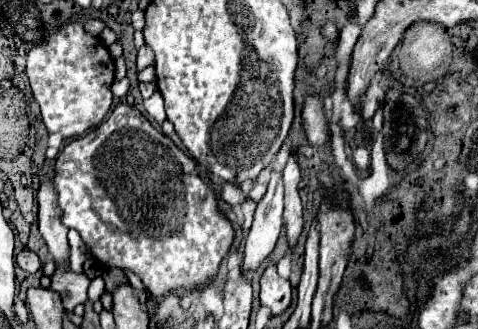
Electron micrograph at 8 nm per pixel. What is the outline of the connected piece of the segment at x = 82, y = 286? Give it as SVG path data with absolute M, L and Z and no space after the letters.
M56 268L56 272L52 274L52 290L62 294L64 300L64 308L70 312L76 304L86 302L88 296L88 286L90 286L90 278L88 276L78 276L72 270L62 270Z

